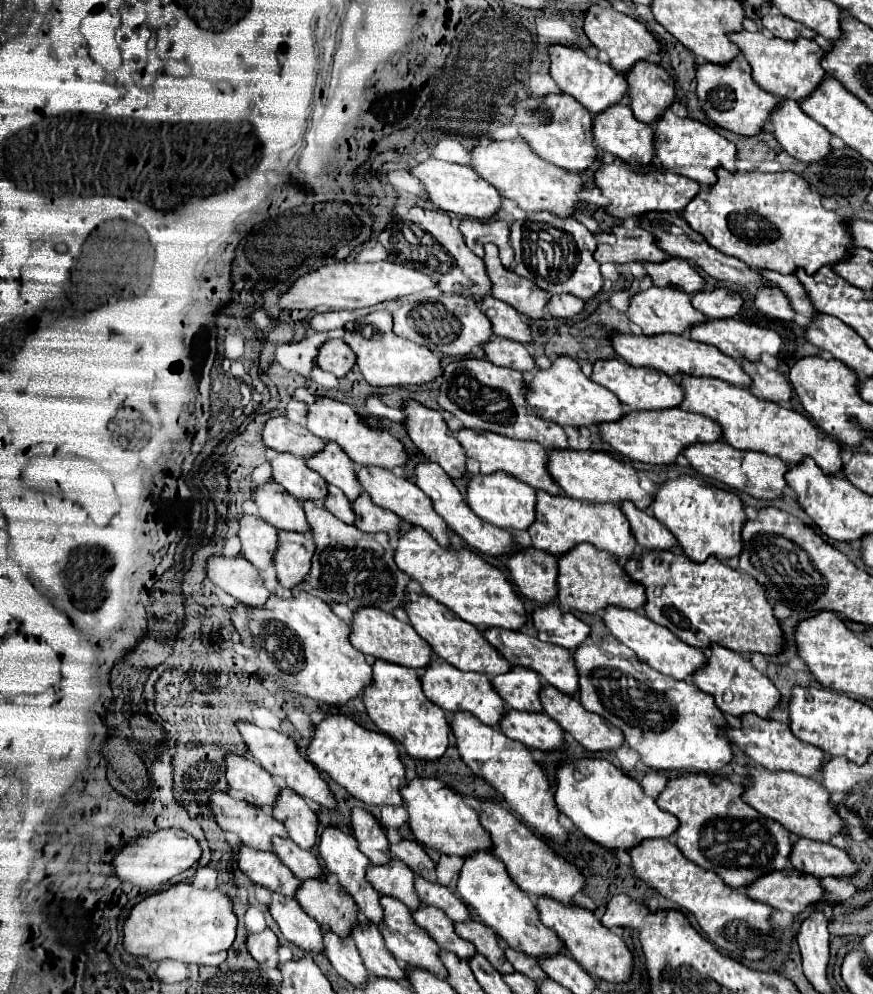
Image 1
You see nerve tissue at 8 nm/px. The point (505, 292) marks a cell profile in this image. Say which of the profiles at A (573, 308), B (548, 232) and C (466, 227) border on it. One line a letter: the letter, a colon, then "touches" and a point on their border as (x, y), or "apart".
A: touches (546, 305)
B: touches (529, 280)
C: touches (498, 253)

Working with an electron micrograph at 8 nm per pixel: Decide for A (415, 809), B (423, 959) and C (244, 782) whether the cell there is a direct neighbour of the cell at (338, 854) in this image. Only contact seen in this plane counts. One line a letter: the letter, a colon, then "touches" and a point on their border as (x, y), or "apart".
A: apart
B: touches (382, 910)
C: apart

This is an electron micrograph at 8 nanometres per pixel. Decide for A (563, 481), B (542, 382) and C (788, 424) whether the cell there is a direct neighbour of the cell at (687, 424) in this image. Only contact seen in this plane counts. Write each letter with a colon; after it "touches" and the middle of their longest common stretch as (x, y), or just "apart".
A: touches (617, 454)
B: touches (611, 421)
C: touches (704, 416)

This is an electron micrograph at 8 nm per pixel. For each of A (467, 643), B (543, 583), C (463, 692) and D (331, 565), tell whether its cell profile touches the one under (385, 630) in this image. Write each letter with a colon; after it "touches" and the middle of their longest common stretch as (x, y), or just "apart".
A: touches (422, 638)
B: apart
C: touches (427, 664)
D: touches (374, 606)

